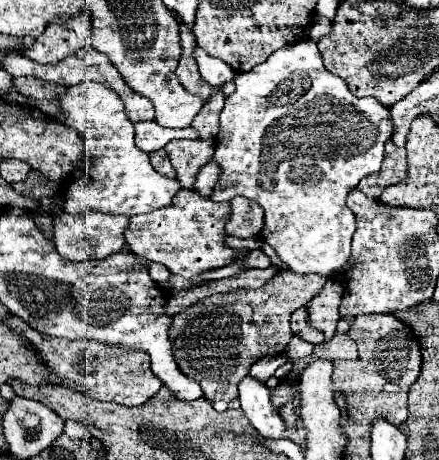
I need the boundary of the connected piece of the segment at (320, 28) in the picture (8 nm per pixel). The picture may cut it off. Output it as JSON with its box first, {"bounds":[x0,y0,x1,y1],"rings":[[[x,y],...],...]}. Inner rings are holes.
{"bounds":[309,15,331,41],"rings":[[[317,15],[315,17],[315,23],[311,25],[311,29],[309,29],[309,35],[311,35],[311,39],[313,41],[317,41],[317,39],[321,39],[323,35],[329,35],[329,31],[331,31],[331,21],[329,19],[325,19],[325,17],[321,17],[321,15]]]}

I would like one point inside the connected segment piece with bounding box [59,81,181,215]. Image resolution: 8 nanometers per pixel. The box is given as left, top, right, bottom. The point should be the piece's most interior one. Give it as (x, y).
(115, 177)

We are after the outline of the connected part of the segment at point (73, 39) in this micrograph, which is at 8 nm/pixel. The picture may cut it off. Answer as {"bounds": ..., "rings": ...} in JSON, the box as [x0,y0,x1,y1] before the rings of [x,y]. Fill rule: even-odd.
{"bounds":[25,13,91,65],"rings":[[[81,13],[63,25],[49,25],[45,33],[35,39],[35,45],[25,51],[25,57],[41,65],[53,65],[63,61],[73,51],[85,47],[89,37],[91,17]]]}

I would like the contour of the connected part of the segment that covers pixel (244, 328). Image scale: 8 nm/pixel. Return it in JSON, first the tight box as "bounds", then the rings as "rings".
{"bounds":[169,271,341,399],"rings":[[[279,271],[257,291],[237,289],[231,293],[207,297],[173,317],[169,337],[179,369],[201,385],[205,399],[237,399],[237,385],[249,373],[251,365],[261,357],[281,355],[287,349],[293,337],[289,329],[289,317],[293,311],[307,305],[309,327],[323,331],[325,339],[331,339],[339,321],[341,295],[339,281],[335,279],[327,281],[321,275],[297,275],[293,271]]]}

